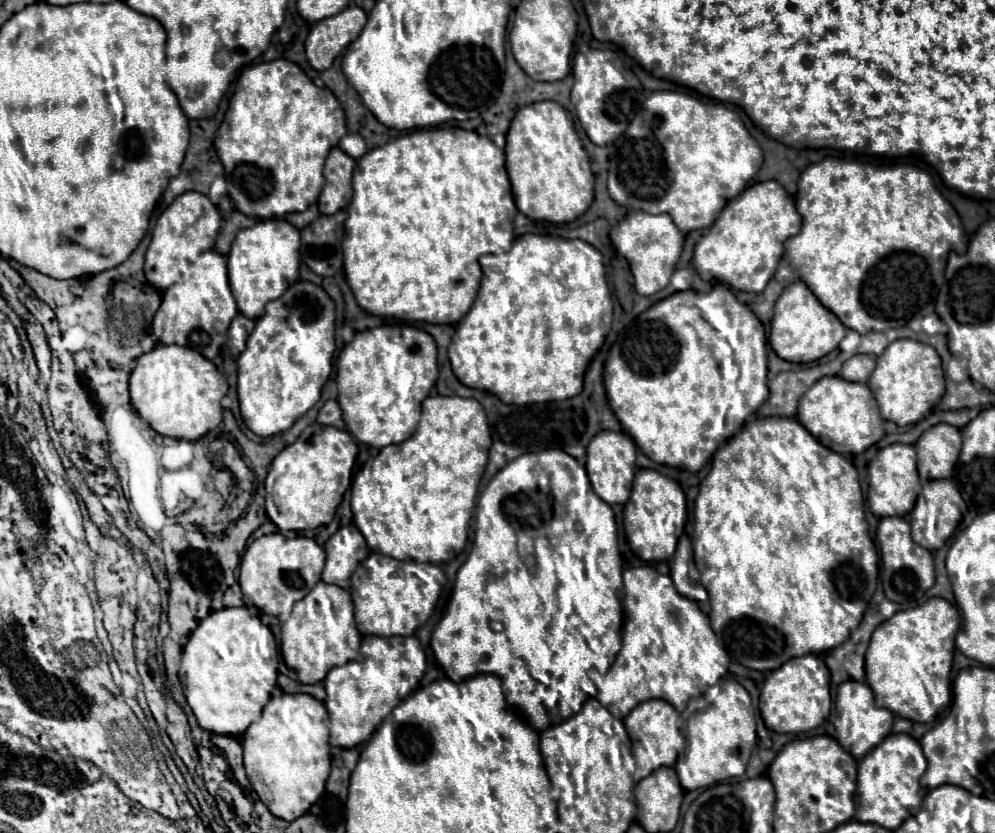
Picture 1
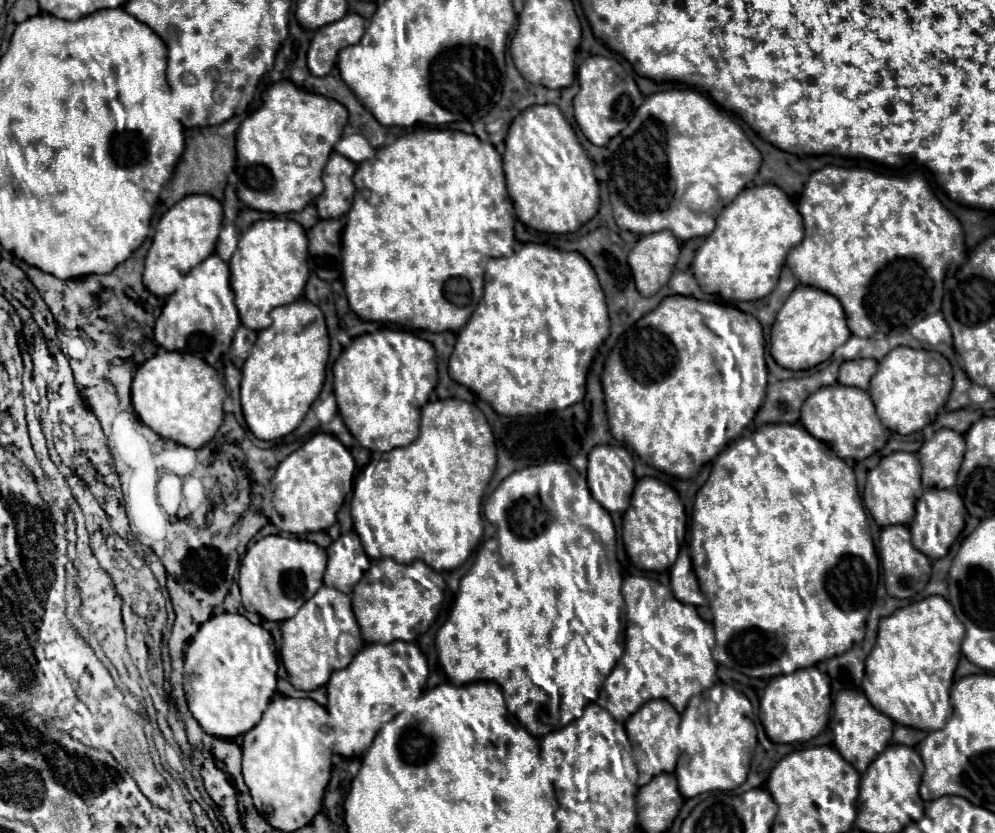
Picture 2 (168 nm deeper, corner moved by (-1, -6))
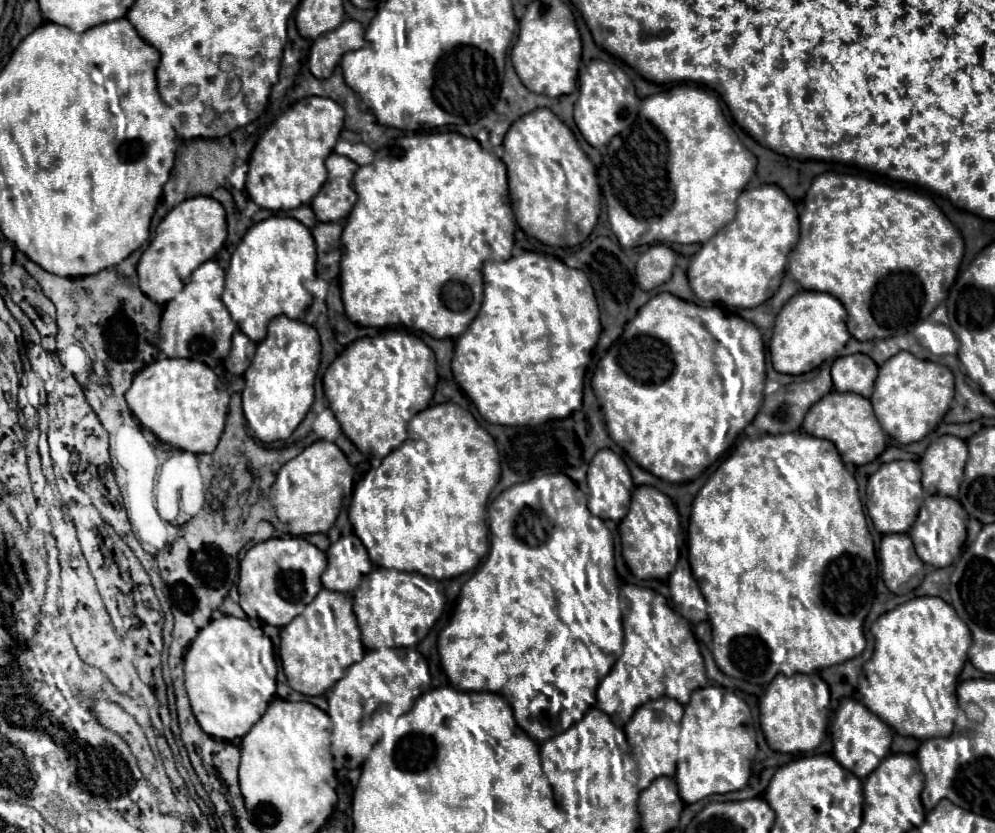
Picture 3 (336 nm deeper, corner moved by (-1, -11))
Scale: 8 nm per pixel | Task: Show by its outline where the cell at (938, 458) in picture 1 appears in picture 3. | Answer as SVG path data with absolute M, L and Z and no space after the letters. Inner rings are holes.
M942 435L920 457L922 487L930 495L958 497L964 465L968 459L966 441L954 435Z

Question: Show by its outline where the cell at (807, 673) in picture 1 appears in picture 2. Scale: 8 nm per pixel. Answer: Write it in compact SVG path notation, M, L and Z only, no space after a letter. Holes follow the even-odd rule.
M818 668L796 670L786 676L776 676L764 690L760 700L762 724L768 738L776 744L794 744L808 742L816 738L828 724L830 716L830 678Z

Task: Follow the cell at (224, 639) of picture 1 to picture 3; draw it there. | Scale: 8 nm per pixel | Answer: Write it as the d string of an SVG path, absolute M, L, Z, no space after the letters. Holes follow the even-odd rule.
M222 615L198 631L184 657L184 685L200 727L216 739L244 737L276 695L278 667L272 641L247 619Z

